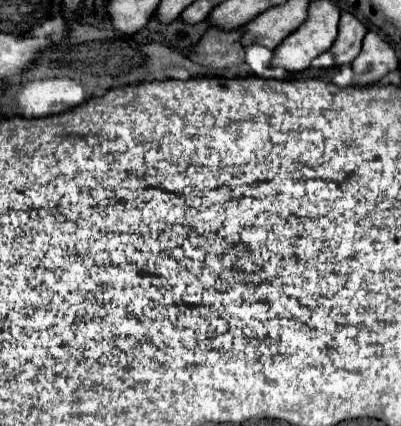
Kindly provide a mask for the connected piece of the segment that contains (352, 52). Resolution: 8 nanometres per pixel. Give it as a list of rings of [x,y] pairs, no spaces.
[[[344,11],[340,17],[340,27],[338,27],[338,39],[330,47],[330,51],[336,57],[336,65],[348,65],[356,59],[356,55],[362,49],[362,39],[366,35],[366,25],[356,19],[350,11]]]

